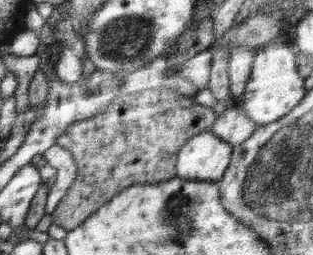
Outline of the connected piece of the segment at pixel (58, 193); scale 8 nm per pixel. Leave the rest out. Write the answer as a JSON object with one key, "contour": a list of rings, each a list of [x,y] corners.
{"contour":[[[59,144],[49,147],[43,153],[43,156],[45,157],[45,161],[47,161],[49,172],[57,180],[48,192],[45,206],[45,215],[50,215],[55,211],[57,204],[73,184],[75,176],[77,176],[77,165],[75,165],[75,158],[71,155],[71,151],[59,146]]]}

